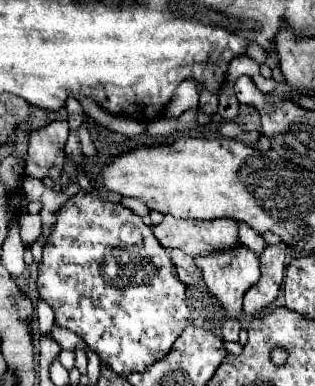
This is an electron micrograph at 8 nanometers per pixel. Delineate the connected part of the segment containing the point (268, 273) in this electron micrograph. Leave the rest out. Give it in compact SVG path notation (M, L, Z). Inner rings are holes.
M277 243L277 245L267 245L261 255L261 279L245 293L243 297L243 311L247 315L261 313L265 307L269 307L277 293L279 285L285 275L285 255L287 255L287 243Z

